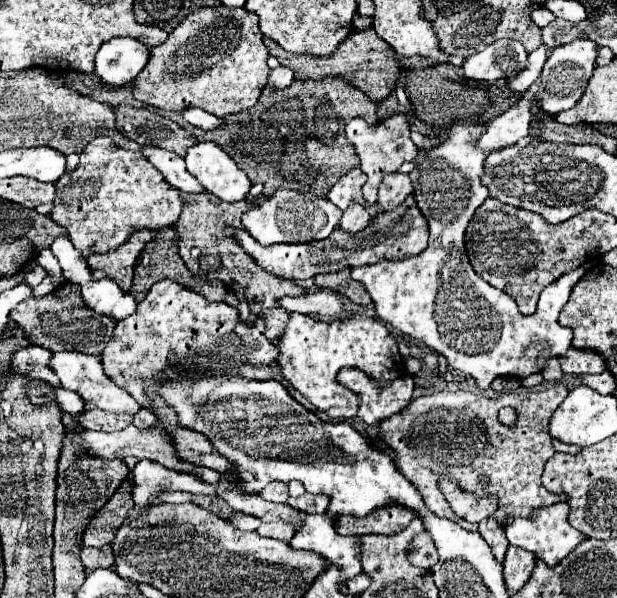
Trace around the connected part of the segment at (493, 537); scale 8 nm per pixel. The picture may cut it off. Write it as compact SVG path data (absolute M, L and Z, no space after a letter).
M481 520L479 522L479 534L487 540L487 544L491 546L493 550L493 556L501 562L505 552L507 552L507 546L509 542L505 540L505 530L501 524L493 522L493 520Z

